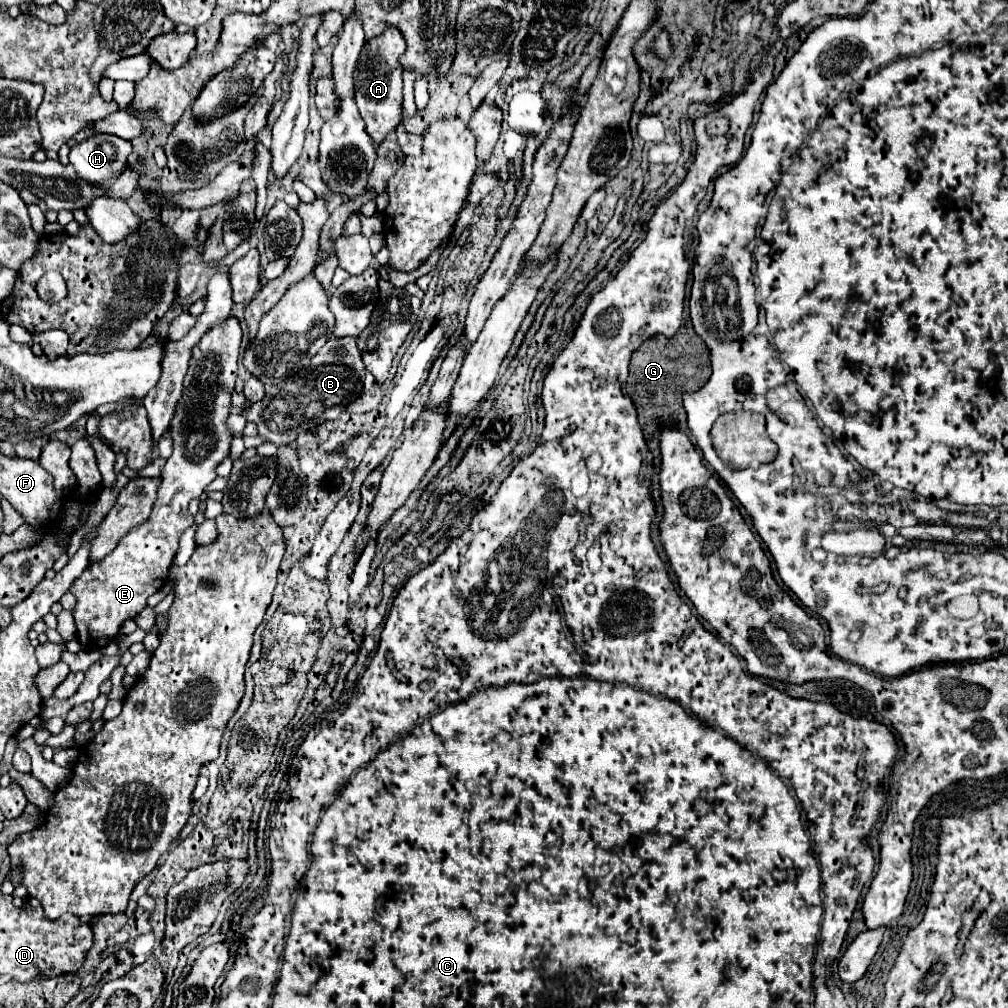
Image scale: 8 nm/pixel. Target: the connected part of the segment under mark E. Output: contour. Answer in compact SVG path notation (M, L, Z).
M227 316L217 324L217 328L205 332L199 344L195 344L183 384L183 396L177 402L175 416L169 426L173 454L163 466L159 498L149 520L133 528L119 546L109 552L109 556L99 560L99 564L89 564L71 586L71 592L77 598L73 618L81 648L97 650L107 646L117 638L121 624L127 618L135 618L147 606L147 598L167 584L169 568L179 548L179 538L189 526L193 526L189 502L207 490L207 486L217 478L215 468L229 454L233 434L227 428L227 416L237 380L241 342L243 330L239 320L235 316Z

